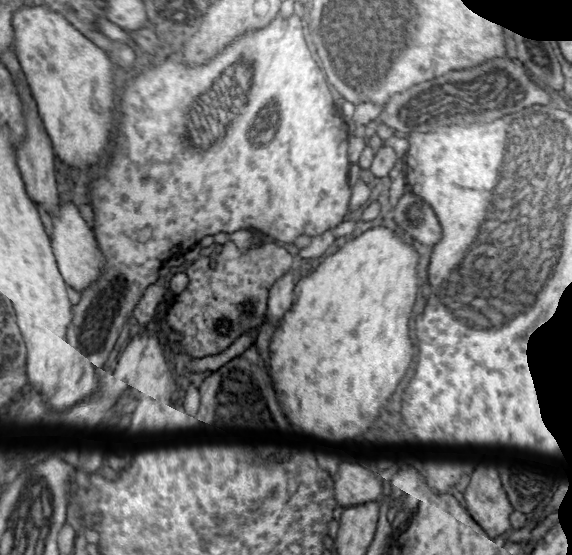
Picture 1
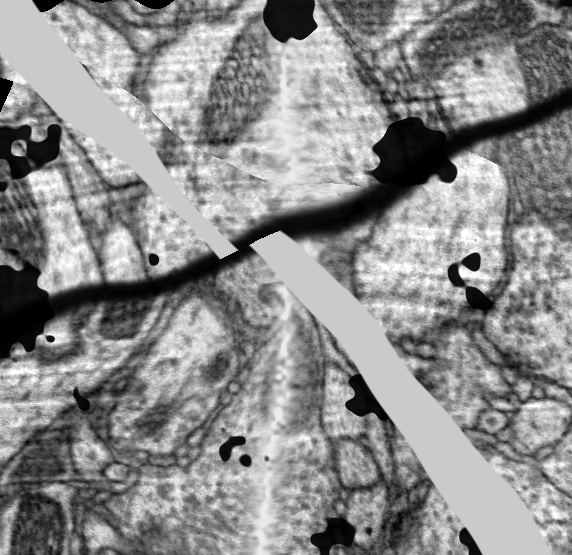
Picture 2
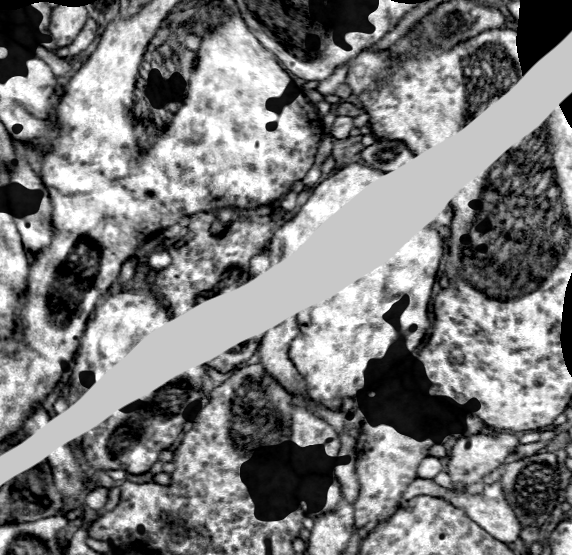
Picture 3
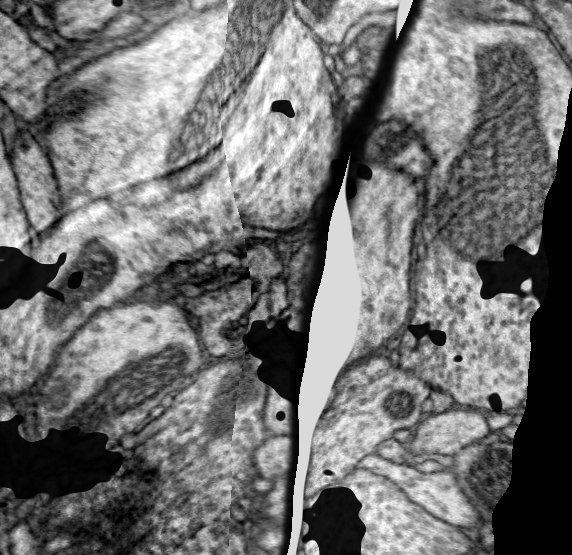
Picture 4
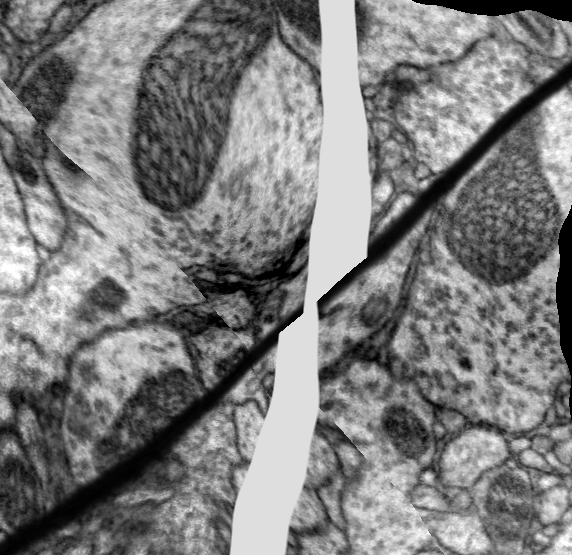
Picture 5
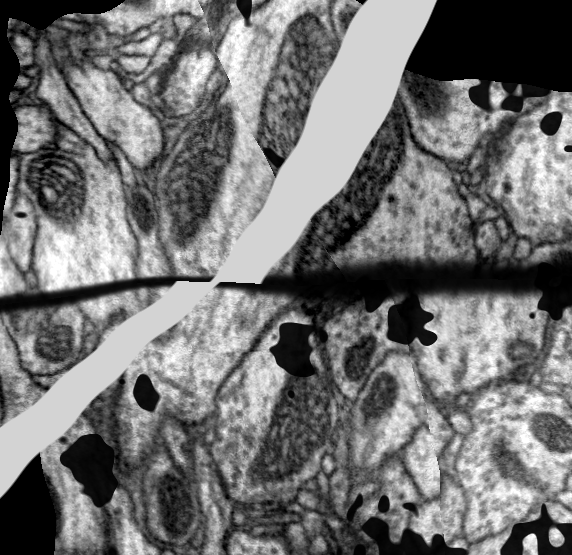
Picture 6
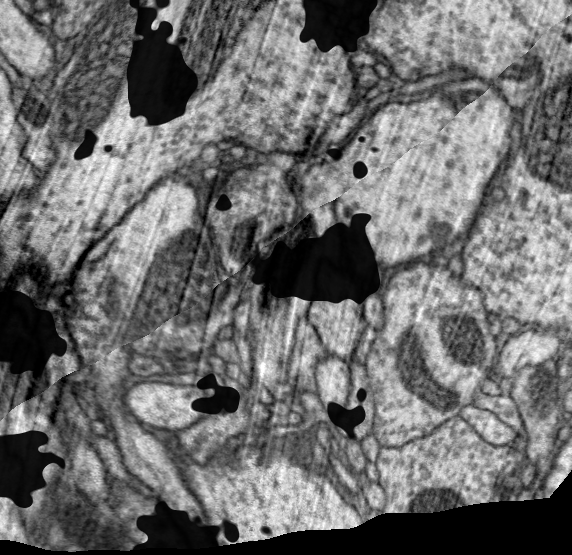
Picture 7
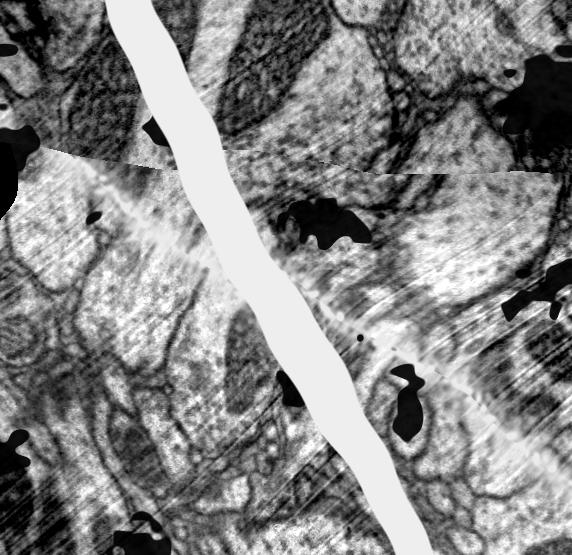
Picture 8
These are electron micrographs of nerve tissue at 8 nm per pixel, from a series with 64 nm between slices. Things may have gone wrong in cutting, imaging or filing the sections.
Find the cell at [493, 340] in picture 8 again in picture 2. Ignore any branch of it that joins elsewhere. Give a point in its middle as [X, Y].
[449, 401]

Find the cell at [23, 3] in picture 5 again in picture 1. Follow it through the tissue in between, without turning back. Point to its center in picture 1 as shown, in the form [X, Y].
[126, 11]

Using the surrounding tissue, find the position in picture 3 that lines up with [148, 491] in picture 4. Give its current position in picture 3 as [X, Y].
[203, 502]

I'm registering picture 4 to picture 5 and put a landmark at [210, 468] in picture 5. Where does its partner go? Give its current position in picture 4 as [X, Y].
[217, 473]

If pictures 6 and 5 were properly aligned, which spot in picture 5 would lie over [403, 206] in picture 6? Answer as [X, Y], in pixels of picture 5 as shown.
[261, 114]

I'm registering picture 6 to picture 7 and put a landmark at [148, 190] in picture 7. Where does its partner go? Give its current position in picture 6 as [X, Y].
[272, 311]

